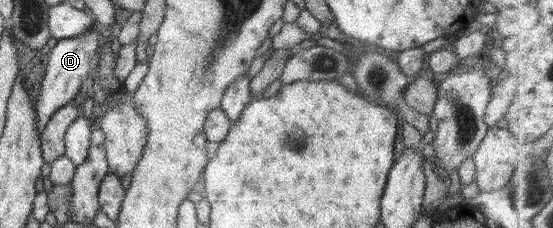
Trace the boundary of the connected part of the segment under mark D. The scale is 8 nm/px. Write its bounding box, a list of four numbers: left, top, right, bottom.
[33,25,99,135]

